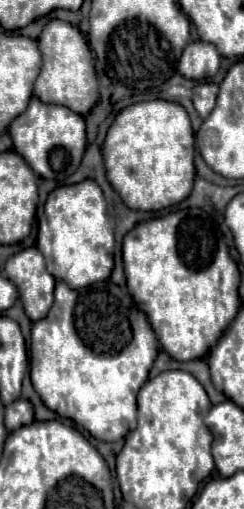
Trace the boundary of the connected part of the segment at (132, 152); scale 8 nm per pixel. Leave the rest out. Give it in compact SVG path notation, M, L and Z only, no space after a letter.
M148 100L124 108L108 128L102 156L112 188L132 210L162 210L192 192L194 130L188 112L176 102Z

